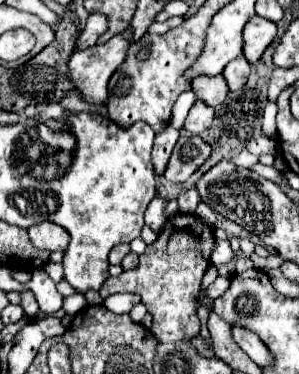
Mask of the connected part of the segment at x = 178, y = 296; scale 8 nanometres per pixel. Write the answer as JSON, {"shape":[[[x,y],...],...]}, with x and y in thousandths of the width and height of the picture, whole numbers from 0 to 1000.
{"shape":[[[579,572],[572,583],[559,583],[545,615],[532,620],[532,636],[472,679],[465,711],[411,727],[398,743],[365,738],[358,754],[344,754],[331,786],[338,797],[358,797],[385,781],[465,786],[498,840],[512,845],[512,893],[532,904],[532,914],[579,920],[632,909],[666,893],[652,797],[672,775],[672,743],[706,706],[712,658],[712,604],[686,599],[652,572]]]}

